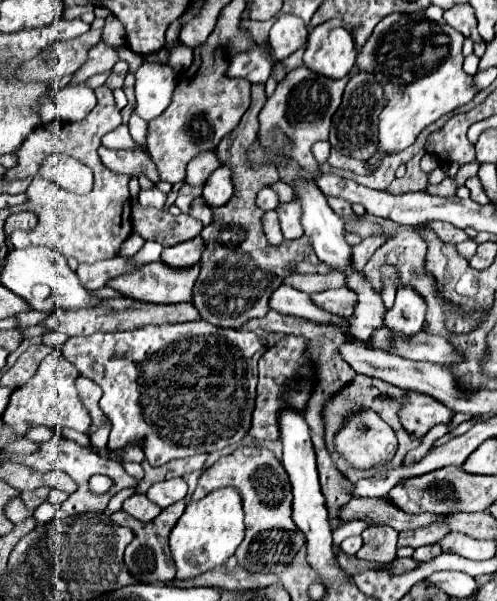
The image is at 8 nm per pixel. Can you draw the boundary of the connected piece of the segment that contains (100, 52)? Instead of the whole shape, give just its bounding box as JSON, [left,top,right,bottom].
[71,42,117,84]

